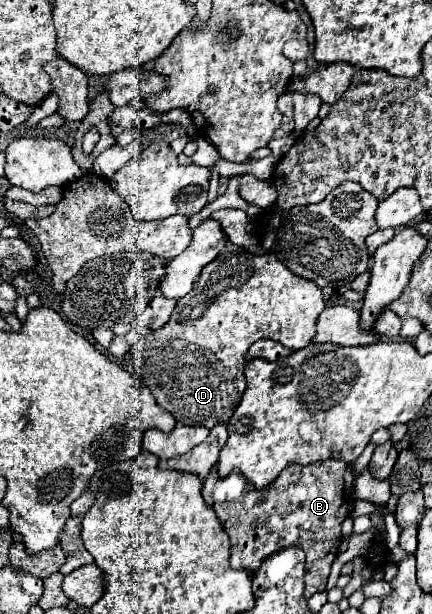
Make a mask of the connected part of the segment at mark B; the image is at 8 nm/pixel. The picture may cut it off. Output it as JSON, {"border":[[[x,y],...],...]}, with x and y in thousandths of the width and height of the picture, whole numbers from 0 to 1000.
{"border":[[[794,749],[669,759],[632,788],[600,798],[600,808],[586,818],[590,795],[581,795],[576,782],[558,772],[507,779],[493,759],[484,779],[470,785],[470,811],[502,834],[502,844],[535,879],[535,925],[586,935],[618,906],[664,889],[692,889],[711,902],[711,974],[720,974],[757,954],[762,928],[789,886],[789,850],[808,840],[808,808],[813,818],[822,814],[817,782],[813,759]]]}

